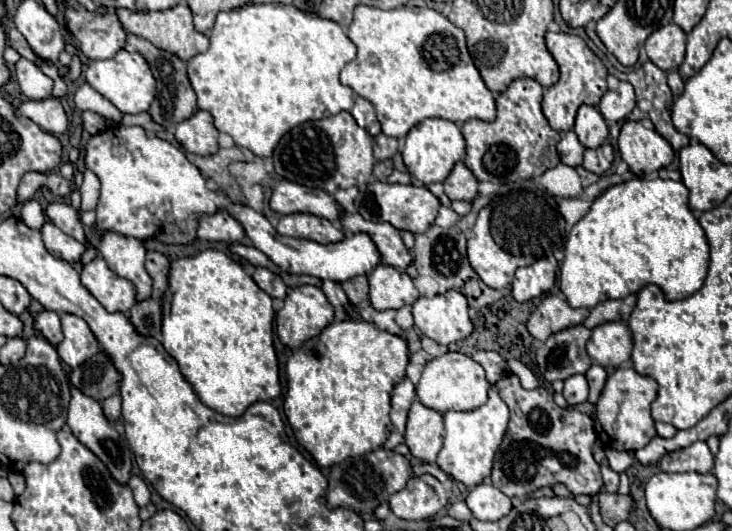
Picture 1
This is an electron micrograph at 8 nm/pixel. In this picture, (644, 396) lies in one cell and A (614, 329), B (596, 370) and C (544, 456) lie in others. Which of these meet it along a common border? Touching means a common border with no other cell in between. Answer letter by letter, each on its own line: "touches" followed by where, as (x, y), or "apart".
A: touches (619, 366)
B: touches (603, 387)
C: touches (594, 428)

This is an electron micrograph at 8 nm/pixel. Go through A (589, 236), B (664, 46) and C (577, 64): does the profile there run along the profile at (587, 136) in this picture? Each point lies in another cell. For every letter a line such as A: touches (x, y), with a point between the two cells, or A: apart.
A: apart
B: apart
C: touches (577, 111)

